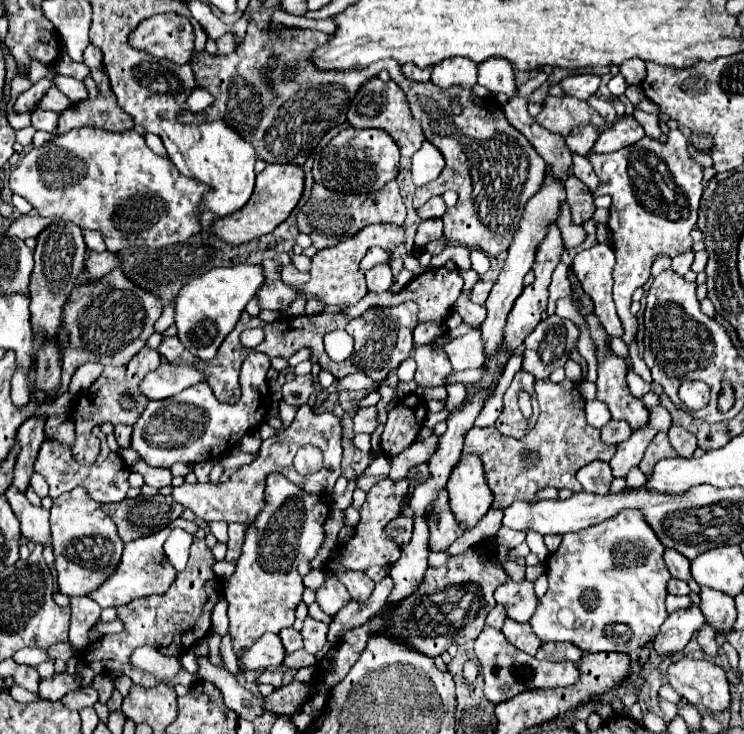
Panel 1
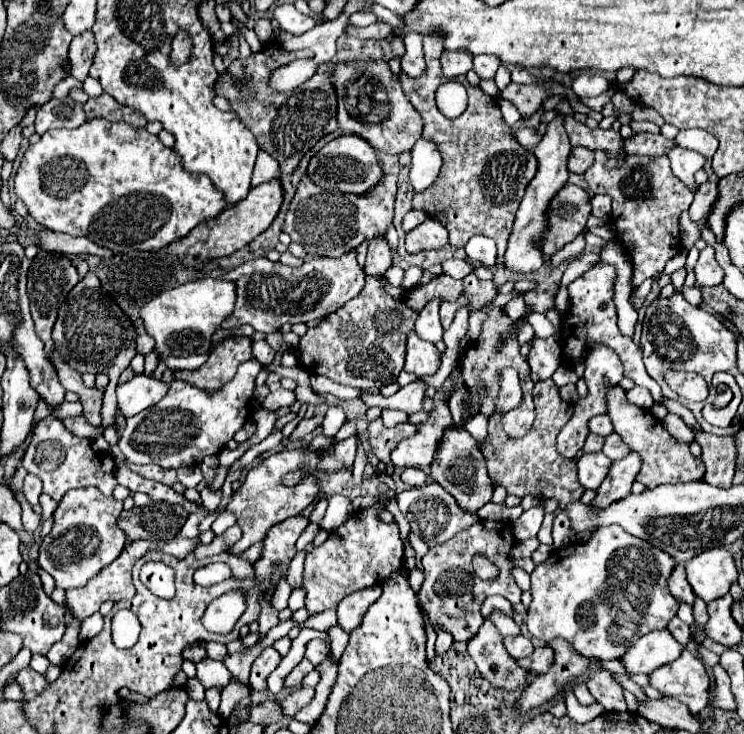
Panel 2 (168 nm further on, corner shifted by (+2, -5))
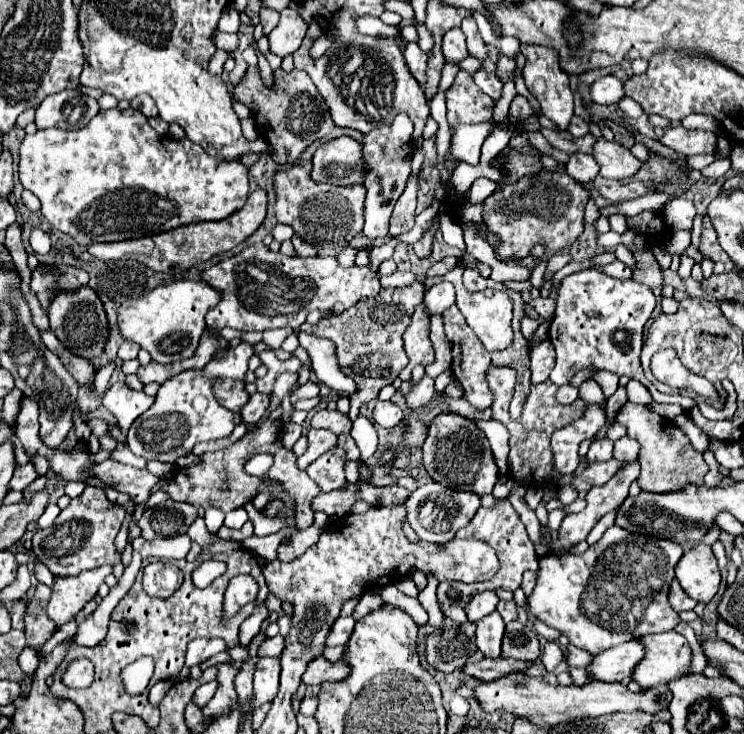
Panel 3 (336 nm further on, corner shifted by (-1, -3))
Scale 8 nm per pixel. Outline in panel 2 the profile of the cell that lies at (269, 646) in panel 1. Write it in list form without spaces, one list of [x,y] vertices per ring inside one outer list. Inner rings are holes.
[[[266,647],[260,657],[252,663],[252,669],[250,669],[250,685],[252,689],[266,689],[266,677],[278,667],[280,663],[280,653],[274,649],[274,647]]]

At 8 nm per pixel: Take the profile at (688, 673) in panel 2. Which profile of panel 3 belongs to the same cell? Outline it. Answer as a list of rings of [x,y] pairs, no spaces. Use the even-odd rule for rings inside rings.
[[[649,633],[637,637],[637,641],[645,647],[645,659],[637,663],[631,679],[641,687],[649,689],[655,685],[667,685],[689,669],[691,649],[679,633]]]

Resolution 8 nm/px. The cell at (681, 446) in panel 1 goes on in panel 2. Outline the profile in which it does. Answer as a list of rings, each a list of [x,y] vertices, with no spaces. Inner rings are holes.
[[[668,413],[668,415],[664,417],[662,425],[664,425],[664,427],[666,427],[666,431],[674,437],[674,441],[676,441],[676,443],[690,445],[690,443],[694,441],[694,433],[692,433],[692,429],[682,421],[682,417]]]

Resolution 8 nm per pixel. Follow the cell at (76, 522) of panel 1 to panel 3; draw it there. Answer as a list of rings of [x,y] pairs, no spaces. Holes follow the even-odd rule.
[[[85,487],[85,491],[71,499],[69,507],[65,507],[55,523],[47,529],[37,529],[33,533],[33,553],[53,575],[67,577],[79,575],[81,571],[95,569],[101,565],[115,565],[121,561],[121,555],[115,551],[115,537],[123,523],[125,509],[121,505],[111,503],[99,487]]]

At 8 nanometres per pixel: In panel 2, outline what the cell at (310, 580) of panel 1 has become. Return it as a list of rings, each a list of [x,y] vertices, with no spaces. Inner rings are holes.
[[[294,589],[292,595],[290,595],[290,599],[288,599],[288,607],[292,611],[298,611],[298,609],[304,607],[304,601],[306,601],[306,591],[304,589]]]

